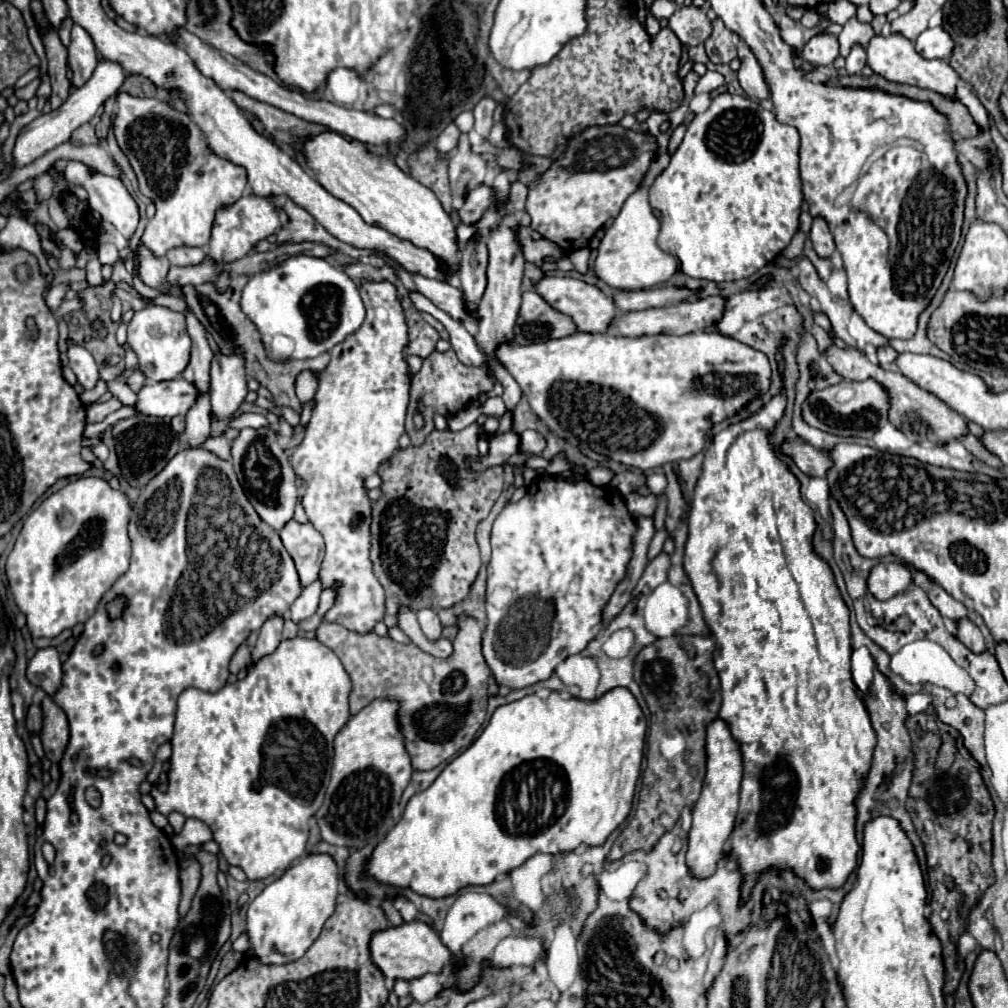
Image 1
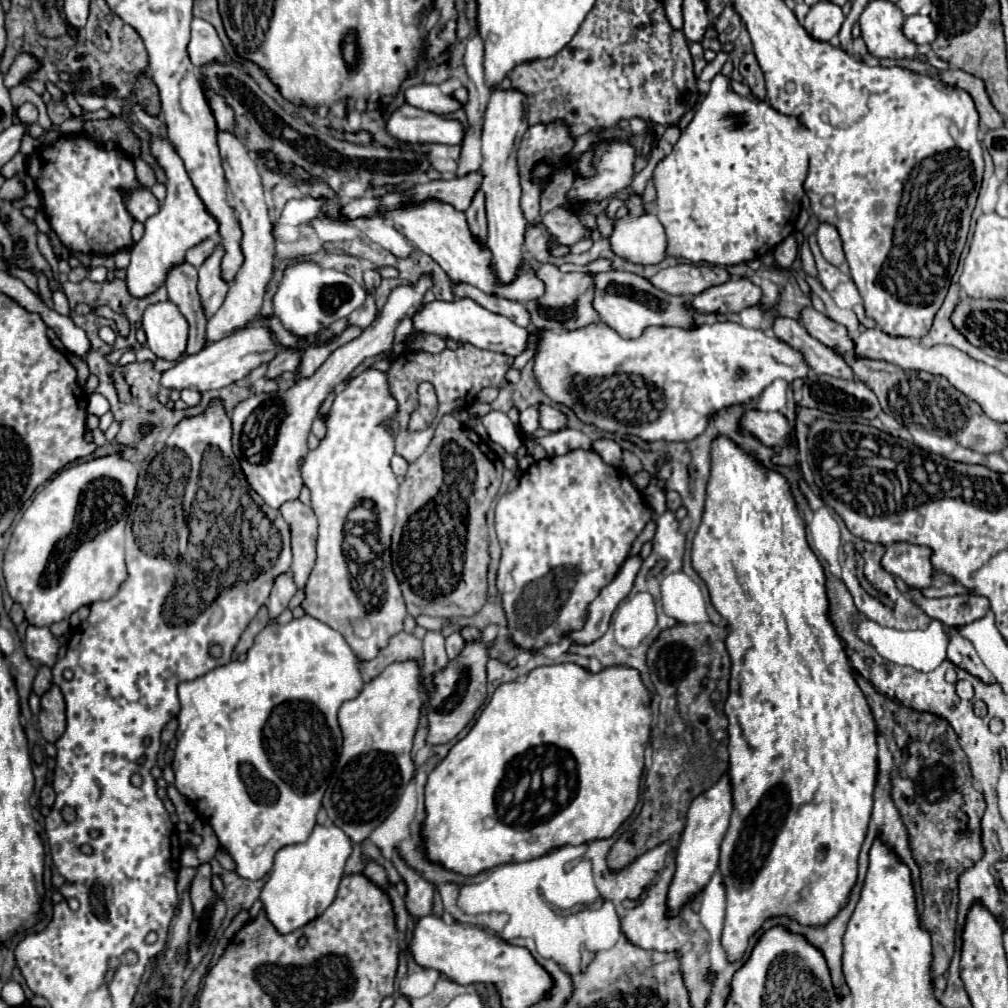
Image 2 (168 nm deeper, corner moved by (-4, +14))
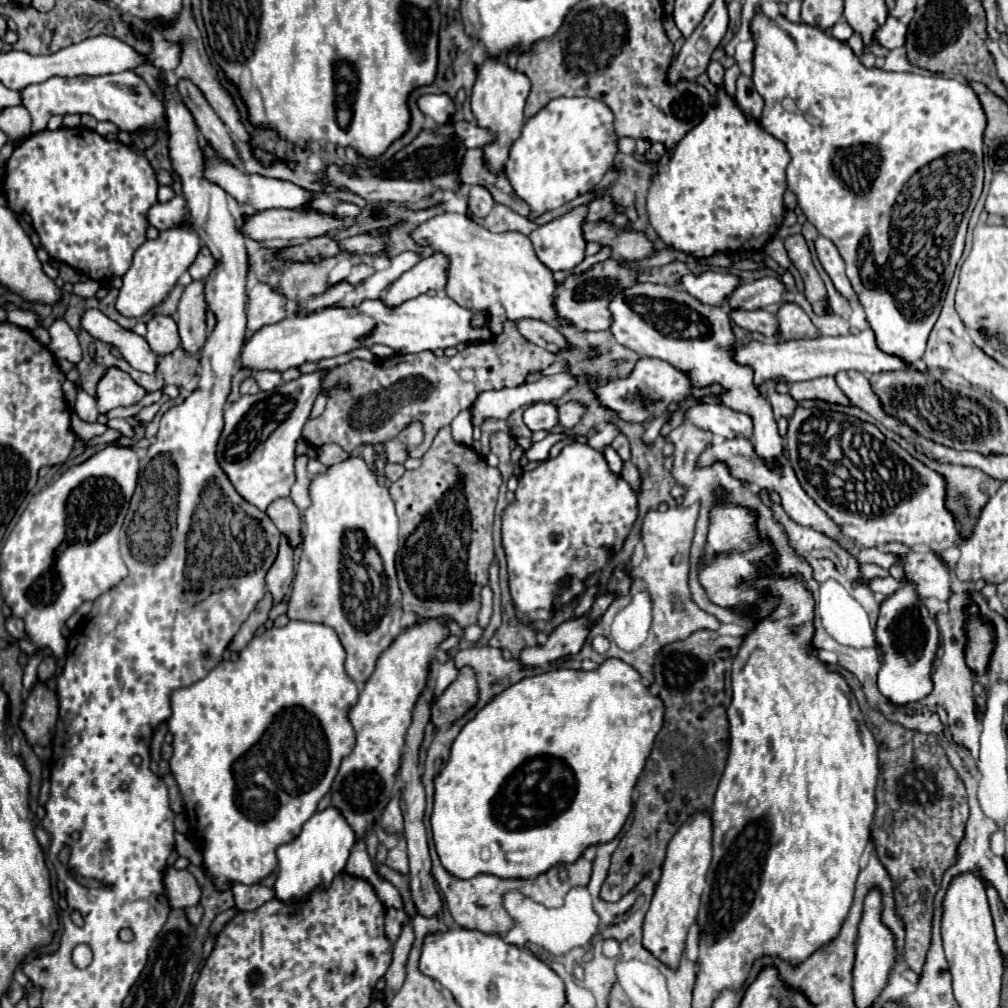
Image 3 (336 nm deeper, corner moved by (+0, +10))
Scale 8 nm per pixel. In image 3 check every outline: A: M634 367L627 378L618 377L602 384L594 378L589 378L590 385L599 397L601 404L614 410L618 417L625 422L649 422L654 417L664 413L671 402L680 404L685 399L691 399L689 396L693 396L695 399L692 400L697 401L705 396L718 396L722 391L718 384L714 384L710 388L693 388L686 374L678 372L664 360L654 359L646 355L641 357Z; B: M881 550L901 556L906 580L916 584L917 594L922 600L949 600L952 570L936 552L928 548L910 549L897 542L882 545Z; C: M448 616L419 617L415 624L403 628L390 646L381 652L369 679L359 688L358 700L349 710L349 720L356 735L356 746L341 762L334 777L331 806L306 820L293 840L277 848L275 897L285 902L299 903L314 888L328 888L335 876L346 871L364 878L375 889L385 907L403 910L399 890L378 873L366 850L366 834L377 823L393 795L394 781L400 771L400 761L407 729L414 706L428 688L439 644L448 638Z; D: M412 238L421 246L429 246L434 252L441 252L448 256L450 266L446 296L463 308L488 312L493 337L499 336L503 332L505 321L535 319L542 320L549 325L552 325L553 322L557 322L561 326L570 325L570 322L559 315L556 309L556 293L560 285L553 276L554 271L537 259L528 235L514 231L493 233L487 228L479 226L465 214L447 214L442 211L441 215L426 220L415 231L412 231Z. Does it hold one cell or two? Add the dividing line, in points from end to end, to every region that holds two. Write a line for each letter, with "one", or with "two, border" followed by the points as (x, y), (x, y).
A: one
B: one
C: two, border (331, 805), (334, 805), (340, 811), (356, 835), (355, 843), (346, 861), (344, 870)
D: one

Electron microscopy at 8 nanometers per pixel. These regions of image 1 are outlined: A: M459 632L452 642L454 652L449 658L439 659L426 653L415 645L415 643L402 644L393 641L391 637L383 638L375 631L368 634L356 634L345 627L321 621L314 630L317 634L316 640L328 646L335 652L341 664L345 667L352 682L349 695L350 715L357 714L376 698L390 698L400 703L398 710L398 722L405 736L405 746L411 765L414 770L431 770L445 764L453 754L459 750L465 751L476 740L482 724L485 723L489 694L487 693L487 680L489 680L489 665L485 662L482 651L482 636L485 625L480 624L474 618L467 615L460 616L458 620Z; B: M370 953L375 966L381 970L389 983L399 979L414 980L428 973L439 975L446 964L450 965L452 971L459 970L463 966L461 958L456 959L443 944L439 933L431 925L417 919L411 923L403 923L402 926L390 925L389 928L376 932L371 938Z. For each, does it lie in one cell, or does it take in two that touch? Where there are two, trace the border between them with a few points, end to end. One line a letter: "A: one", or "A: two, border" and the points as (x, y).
A: one
B: one

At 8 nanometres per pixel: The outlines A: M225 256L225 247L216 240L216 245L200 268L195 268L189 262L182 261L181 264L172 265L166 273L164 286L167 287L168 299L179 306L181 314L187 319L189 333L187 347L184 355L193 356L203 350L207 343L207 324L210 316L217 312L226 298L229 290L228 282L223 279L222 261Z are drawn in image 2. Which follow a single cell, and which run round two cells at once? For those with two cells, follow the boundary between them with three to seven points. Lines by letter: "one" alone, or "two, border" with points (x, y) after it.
A: two, border (198, 268), (197, 291), (200, 295), (204, 312), (209, 317)

